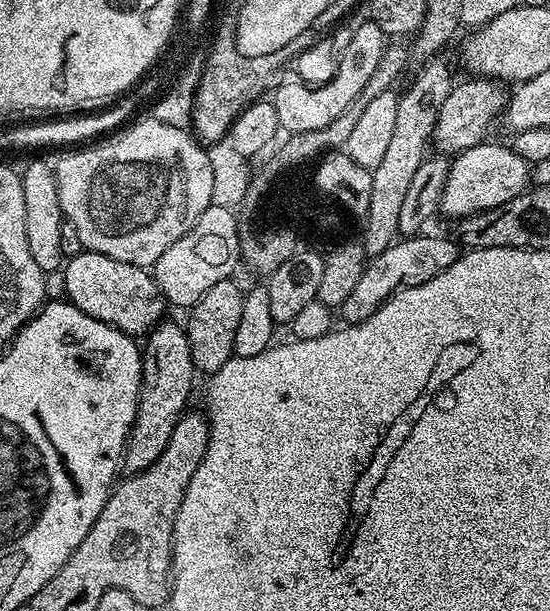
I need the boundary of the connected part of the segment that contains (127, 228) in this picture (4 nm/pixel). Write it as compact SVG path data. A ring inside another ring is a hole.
M152 117L135 119L126 122L120 129L98 138L92 145L85 145L80 149L66 150L64 152L66 155L58 163L55 163L55 170L57 184L59 185L61 211L64 213L66 220L71 225L75 225L75 233L79 233L82 248L87 251L98 251L107 257L115 257L115 261L127 261L127 265L149 269L159 261L159 257L163 257L163 253L167 253L167 249L171 249L171 245L175 245L175 241L179 241L179 237L183 237L183 233L187 233L193 228L195 221L199 221L202 213L213 203L212 186L215 177L213 176L212 161L209 160L208 150L188 130L175 129L175 125L163 125L163 121Z

